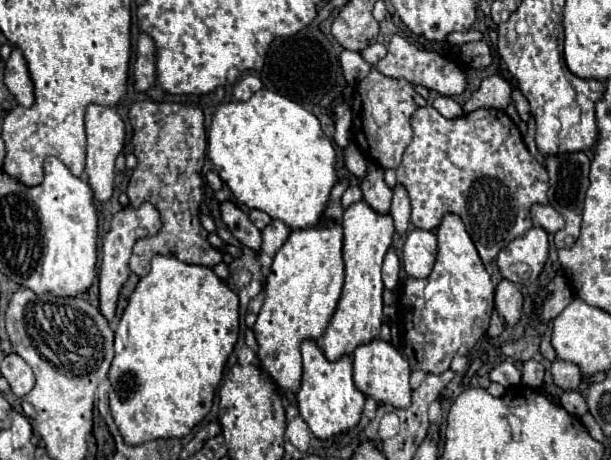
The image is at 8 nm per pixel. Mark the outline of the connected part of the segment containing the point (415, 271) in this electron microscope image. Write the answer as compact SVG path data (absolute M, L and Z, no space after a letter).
M414 229L408 235L404 243L404 253L402 253L406 275L414 279L428 279L436 261L436 251L438 251L436 235L432 231Z

